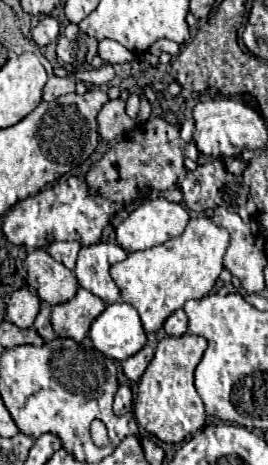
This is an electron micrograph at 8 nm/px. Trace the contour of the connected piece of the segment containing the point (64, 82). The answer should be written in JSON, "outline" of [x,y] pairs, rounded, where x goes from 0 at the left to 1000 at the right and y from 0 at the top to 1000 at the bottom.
{"outline":[[[194,159],[179,168],[179,176],[172,176],[172,185],[164,185],[164,206],[157,211],[172,219],[194,219],[194,215],[239,206],[239,202],[276,198],[276,185],[284,185],[284,172],[269,172],[269,168],[224,168],[224,163]]]}

